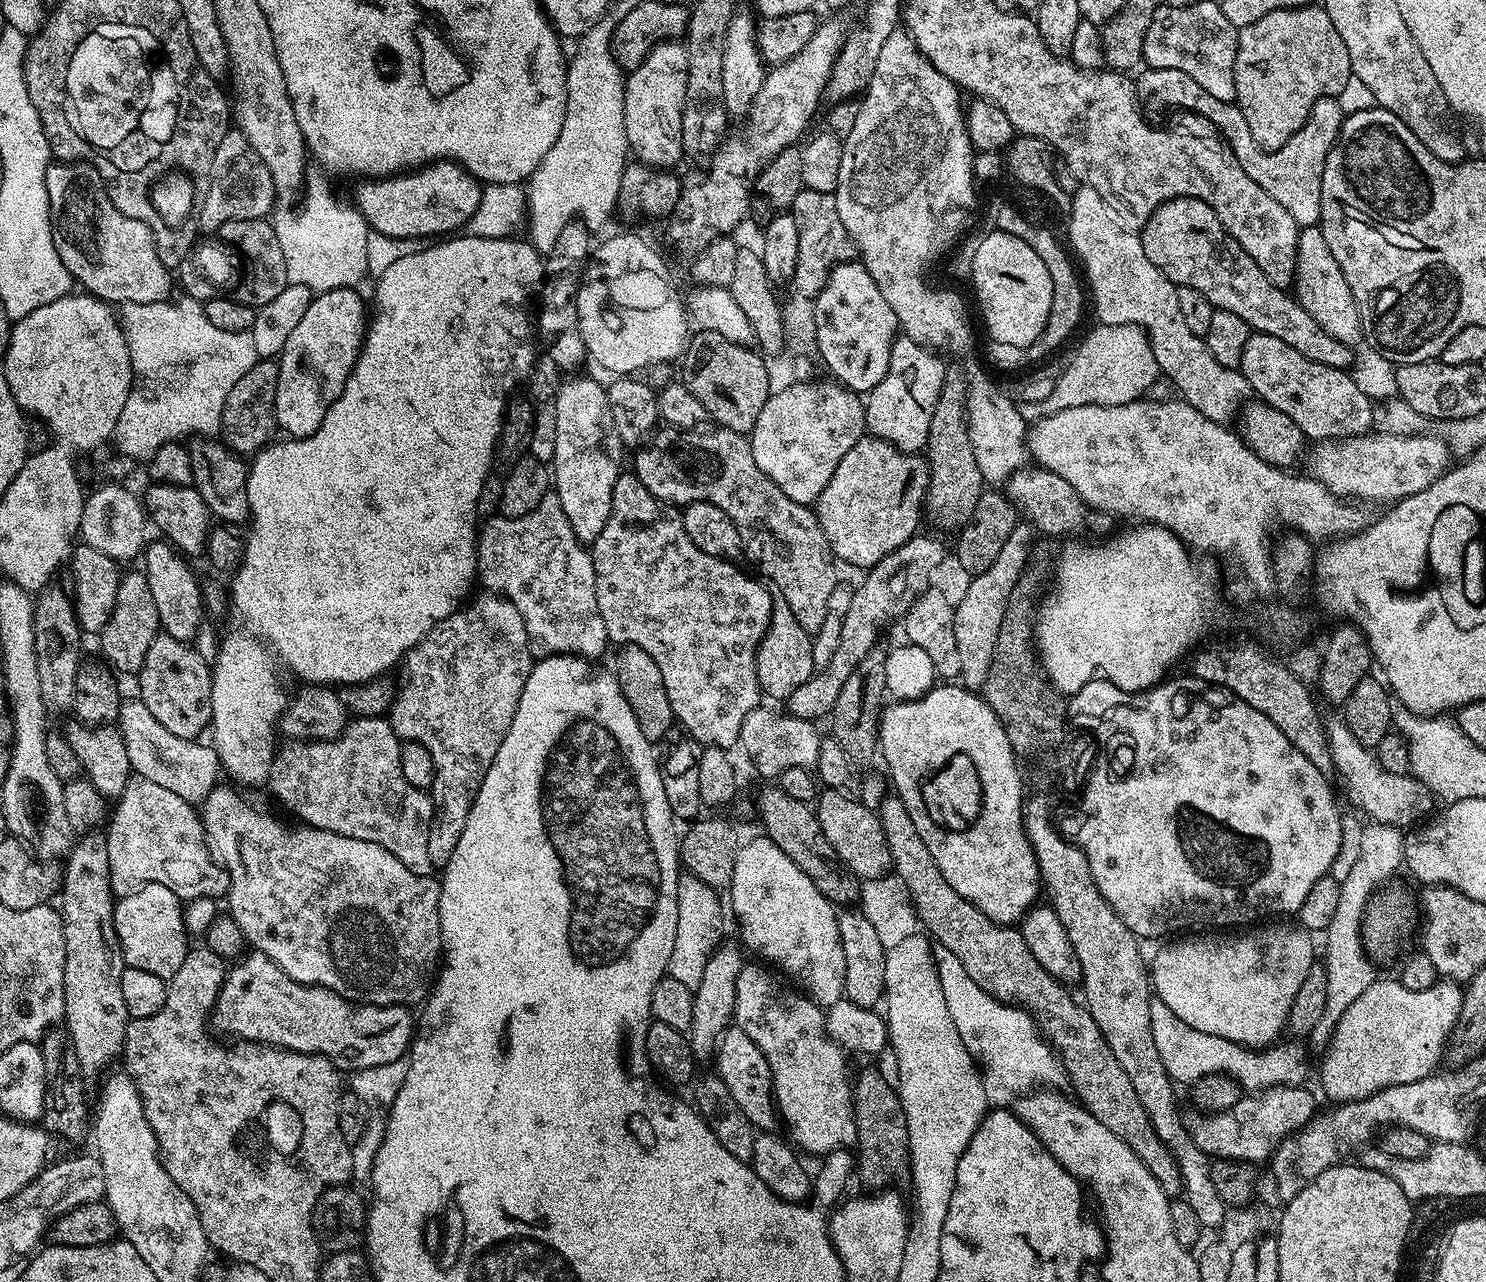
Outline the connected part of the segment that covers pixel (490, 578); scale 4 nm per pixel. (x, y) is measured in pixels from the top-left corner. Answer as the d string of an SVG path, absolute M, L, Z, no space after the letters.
M549 490L535 510L524 516L495 514L483 521L476 545L476 571L481 585L489 584L493 593L503 594L507 600L514 602L514 606L518 606L518 614L522 614L522 622L526 622L529 641L539 651L541 648L544 656L567 654L595 661L600 658L596 656L610 648L606 622L602 622L602 614L598 610L592 553L574 534L555 490Z

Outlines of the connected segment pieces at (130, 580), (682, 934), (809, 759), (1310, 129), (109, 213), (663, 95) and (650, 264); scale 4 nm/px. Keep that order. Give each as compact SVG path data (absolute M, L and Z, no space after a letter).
M142 570L125 571L120 580L114 610L106 622L104 631L98 636L100 648L104 651L105 658L103 657L103 659L117 673L139 674L142 670L142 662L146 662L146 654L150 651L150 642L154 642L154 638L161 635L161 632L158 605L154 602L154 593L150 591L150 582L146 578L146 574Z
M689 874L681 875L680 881L678 882L678 934L674 938L674 954L670 954L670 962L668 963L667 975L673 976L678 982L682 982L682 986L687 988L695 989L698 986L698 982L702 982L702 970L706 970L706 962L709 956L716 951L716 945L721 943L722 936L720 936L720 927L724 924L724 912L726 916L726 908L720 905L721 893L707 885L706 882L702 882L696 876L691 876Z
M758 706L750 714L746 714L746 722L742 722L739 747L748 751L752 764L764 778L779 778L782 770L790 770L790 766L815 769L818 762L818 750L822 739L816 733L817 725L811 720L803 720L793 716L787 710L775 712L772 708Z
M1145 67L1144 73L1135 77L1137 93L1141 97L1149 96L1160 104L1169 104L1172 108L1185 108L1188 112L1197 112L1204 120L1209 120L1215 131L1219 133L1228 149L1238 158L1242 170L1279 202L1290 213L1290 218L1301 228L1311 228L1319 225L1322 210L1322 170L1326 166L1326 158L1336 145L1340 136L1340 128L1344 125L1344 112L1339 108L1335 96L1323 96L1314 102L1306 122L1281 148L1265 150L1260 148L1250 134L1250 126L1246 126L1246 118L1239 106L1233 102L1218 102L1214 94L1206 94L1190 74L1182 70L1166 70L1165 68Z
M53 162L46 170L52 237L66 270L85 293L113 305L158 304L174 292L174 276L156 249L153 229L114 206L100 171L91 162Z
M665 42L656 44L654 50L650 50L650 54L642 62L642 66L631 69L627 73L624 82L624 121L626 122L626 138L628 139L628 147L631 155L635 157L639 163L649 164L651 168L667 168L675 169L676 163L680 159L685 159L686 153L682 146L682 114L684 113L684 103L686 102L686 78L688 77L688 50L683 43L680 42Z
M612 236L609 240L604 240L595 245L594 251L591 253L591 260L588 262L588 268L584 272L584 279L581 282L581 288L578 290L577 296L578 306L578 322L581 323L581 334L584 338L585 348L589 357L597 360L602 367L608 372L616 372L612 374L636 374L639 368L645 370L651 369L653 366L664 366L675 358L683 357L685 347L690 339L690 321L686 311L685 301L682 299L682 292L676 289L676 284L672 281L672 272L668 269L668 264L643 240L640 236Z

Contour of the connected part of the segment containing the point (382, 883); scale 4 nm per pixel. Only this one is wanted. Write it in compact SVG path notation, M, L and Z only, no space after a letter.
M217 786L205 798L200 812L200 821L204 823L204 840L208 843L208 853L212 855L215 864L228 872L227 911L232 920L240 927L245 941L255 951L266 954L294 982L299 984L317 984L320 988L329 988L342 998L362 1004L377 1004L385 1008L391 1004L405 1006L419 1005L431 993L432 985L438 975L442 963L442 945L440 943L440 881L432 876L419 876L414 870L406 870L390 850L378 846L374 842L362 842L358 838L346 838L334 834L325 828L310 828L299 826L291 832L284 828L280 820L251 808L238 793L237 789Z

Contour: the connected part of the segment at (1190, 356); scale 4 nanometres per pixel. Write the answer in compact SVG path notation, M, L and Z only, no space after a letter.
M1083 186L1077 189L1072 196L1072 213L1068 216L1067 243L1078 260L1080 255L1079 263L1090 289L1090 300L1096 303L1097 321L1143 328L1161 373L1166 380L1168 376L1182 399L1214 423L1231 425L1231 420L1235 421L1241 415L1246 401L1253 395L1252 387L1240 371L1222 366L1218 358L1210 354L1205 337L1190 334L1178 307L1177 285L1146 258L1139 235L1128 231L1112 215L1098 190Z

